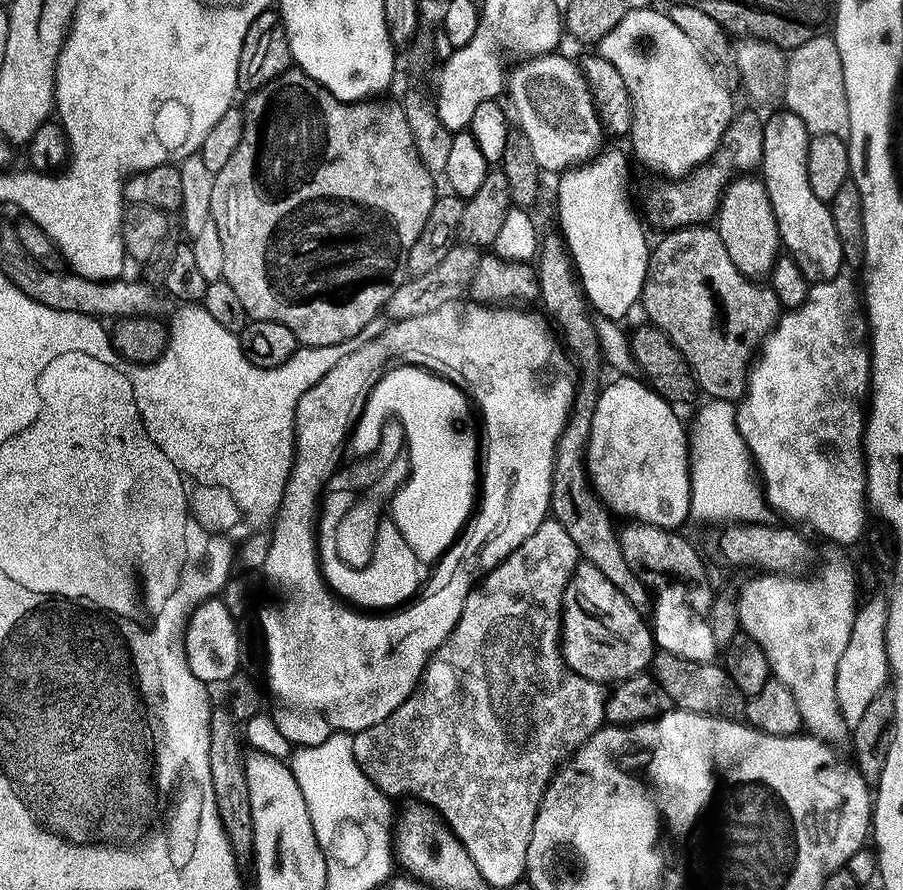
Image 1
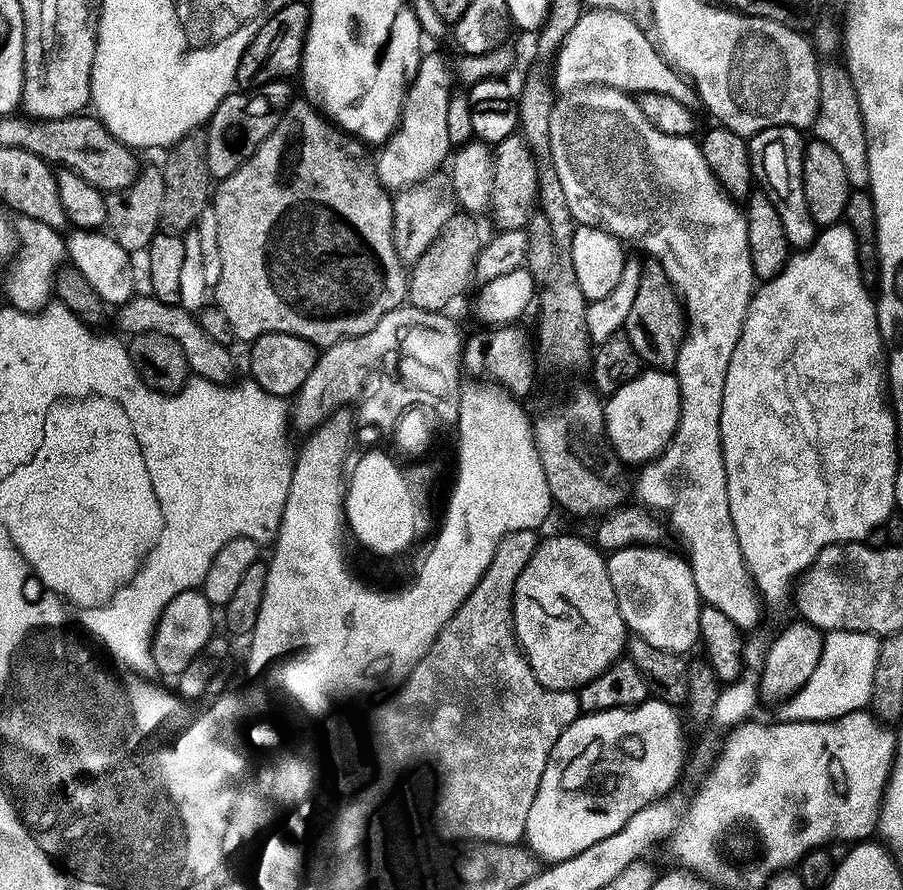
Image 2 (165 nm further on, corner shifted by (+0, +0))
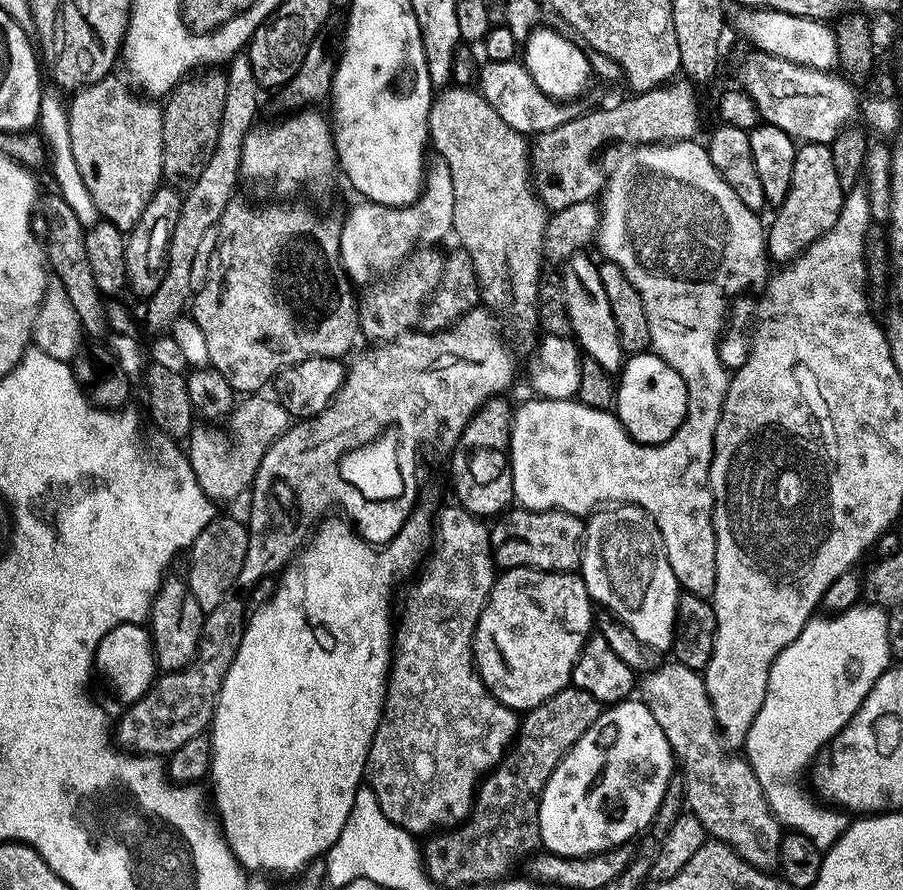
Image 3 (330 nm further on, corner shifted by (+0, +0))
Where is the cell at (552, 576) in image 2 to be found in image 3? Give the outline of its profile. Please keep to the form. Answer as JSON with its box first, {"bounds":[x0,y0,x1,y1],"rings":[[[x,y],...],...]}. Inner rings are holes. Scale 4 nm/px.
{"bounds":[472,568,594,714],"rings":[[[509,568],[497,575],[478,618],[472,639],[472,659],[484,687],[507,708],[523,714],[569,687],[574,662],[594,632],[594,601],[575,571],[544,572],[542,569]]]}

